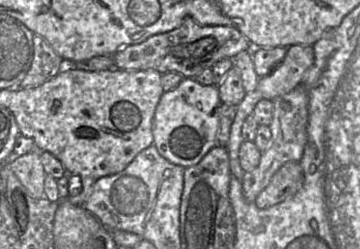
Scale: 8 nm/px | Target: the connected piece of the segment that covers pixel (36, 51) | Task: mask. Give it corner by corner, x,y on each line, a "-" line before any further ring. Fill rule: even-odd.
33,35
33,60
19,88
31,88
43,84
57,75
65,63
43,37

